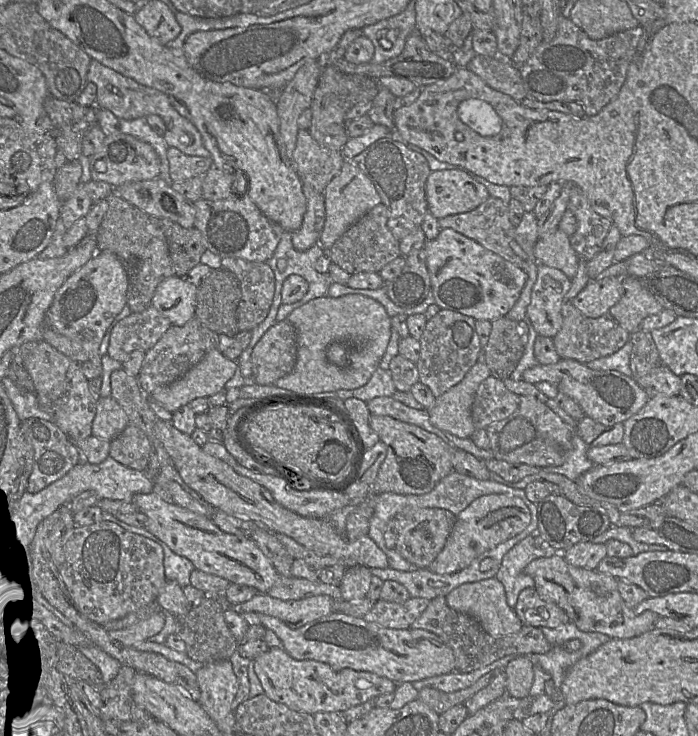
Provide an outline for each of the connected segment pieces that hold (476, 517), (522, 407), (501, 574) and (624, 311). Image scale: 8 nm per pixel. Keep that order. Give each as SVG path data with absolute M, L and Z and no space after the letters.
M487 494L472 501L457 516L445 546L428 569L436 574L453 574L498 544L522 532L531 521L531 513L525 503L516 496Z
M520 396L519 407L511 416L485 429L493 457L509 463L537 467L560 466L573 451L575 429L534 396Z
M534 535L527 537L513 546L503 557L496 574L505 589L507 604L514 609L519 593L525 588L533 588L534 579L525 573L525 567L540 557L565 556L566 550L555 549L545 540L539 547L534 546Z
M622 278L623 295L609 313L630 334L641 328L642 321L651 315L660 313L664 308L655 297L640 283L639 278Z

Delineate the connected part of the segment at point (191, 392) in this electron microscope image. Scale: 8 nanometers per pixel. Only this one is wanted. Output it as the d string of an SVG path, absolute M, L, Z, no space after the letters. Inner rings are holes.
M218 349L210 350L183 377L157 388L150 397L174 413L197 398L208 398L222 390L234 376L237 361L226 358Z

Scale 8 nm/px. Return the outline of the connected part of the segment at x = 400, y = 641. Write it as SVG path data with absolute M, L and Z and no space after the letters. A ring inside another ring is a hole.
M333 612L312 621L301 628L292 629L276 617L257 613L261 624L272 630L281 640L284 650L295 660L316 660L326 663L335 671L345 668L375 673L401 684L420 681L434 676L451 673L455 670L455 657L452 649L437 635L423 629L391 629L365 621L345 613Z

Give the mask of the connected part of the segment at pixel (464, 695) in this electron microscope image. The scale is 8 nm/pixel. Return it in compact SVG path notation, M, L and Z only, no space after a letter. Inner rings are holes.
M495 669L480 677L468 688L451 693L445 693L434 688L423 688L418 693L418 699L429 706L438 715L443 714L455 705L464 704L481 689L485 688L504 669Z

